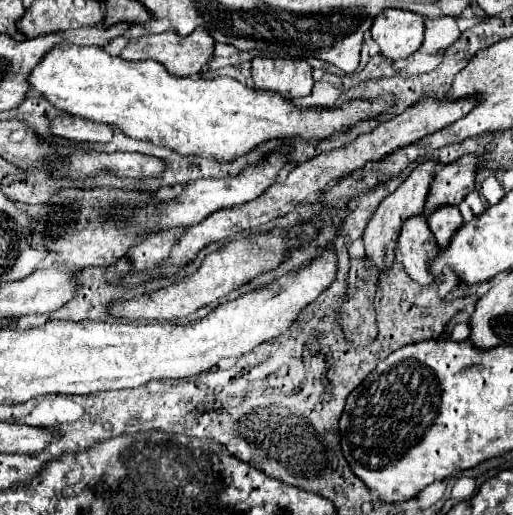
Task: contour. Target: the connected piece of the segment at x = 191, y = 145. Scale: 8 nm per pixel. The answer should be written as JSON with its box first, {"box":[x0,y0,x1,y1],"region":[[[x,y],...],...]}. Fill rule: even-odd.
{"box":[29,42,393,162],"region":[[[71,42],[57,44],[43,56],[43,60],[29,74],[29,86],[37,90],[45,100],[49,100],[55,108],[67,114],[117,126],[127,136],[147,138],[155,144],[169,146],[177,154],[193,154],[193,156],[219,160],[219,162],[231,162],[233,158],[253,150],[255,146],[271,138],[281,138],[281,140],[291,140],[293,136],[303,136],[307,140],[329,138],[337,132],[343,132],[345,128],[353,126],[359,120],[385,112],[393,102],[391,96],[383,96],[373,102],[351,102],[331,110],[299,110],[279,94],[265,92],[265,90],[251,90],[241,82],[237,82],[235,78],[227,78],[227,76],[213,78],[213,80],[181,78],[169,74],[167,68],[155,60],[129,62],[119,56],[107,54],[103,48],[79,46]]]}

